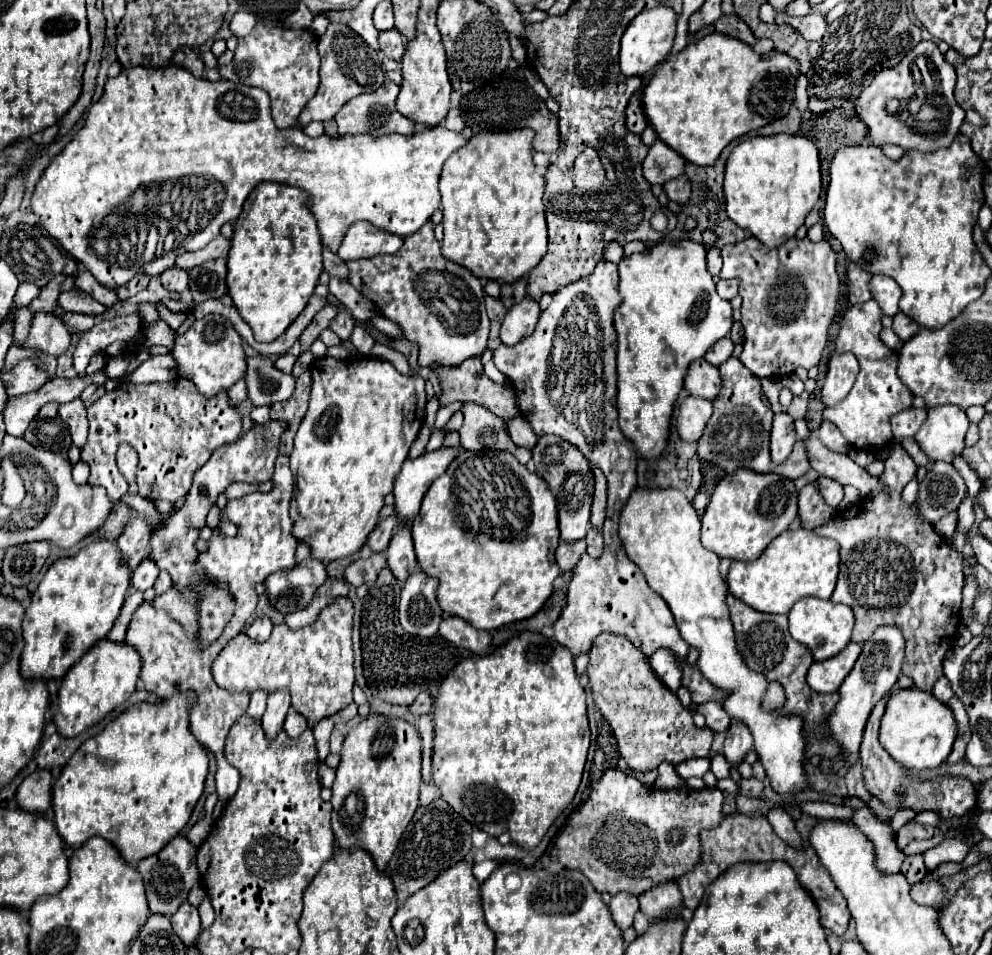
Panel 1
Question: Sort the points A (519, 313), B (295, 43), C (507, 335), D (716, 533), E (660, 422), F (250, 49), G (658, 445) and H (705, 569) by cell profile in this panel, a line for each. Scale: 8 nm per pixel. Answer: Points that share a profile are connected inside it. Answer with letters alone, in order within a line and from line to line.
A C
B F
D
E G
H

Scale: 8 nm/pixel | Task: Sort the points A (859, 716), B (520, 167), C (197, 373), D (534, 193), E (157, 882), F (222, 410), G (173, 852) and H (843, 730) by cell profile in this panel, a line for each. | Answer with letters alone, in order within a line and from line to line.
A H
B D
C
E G
F

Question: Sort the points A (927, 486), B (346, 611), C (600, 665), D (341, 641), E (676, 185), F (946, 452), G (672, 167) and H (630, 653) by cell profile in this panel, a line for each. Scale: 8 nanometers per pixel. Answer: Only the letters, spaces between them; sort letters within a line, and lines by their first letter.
A
B D
C H
E
F
G

